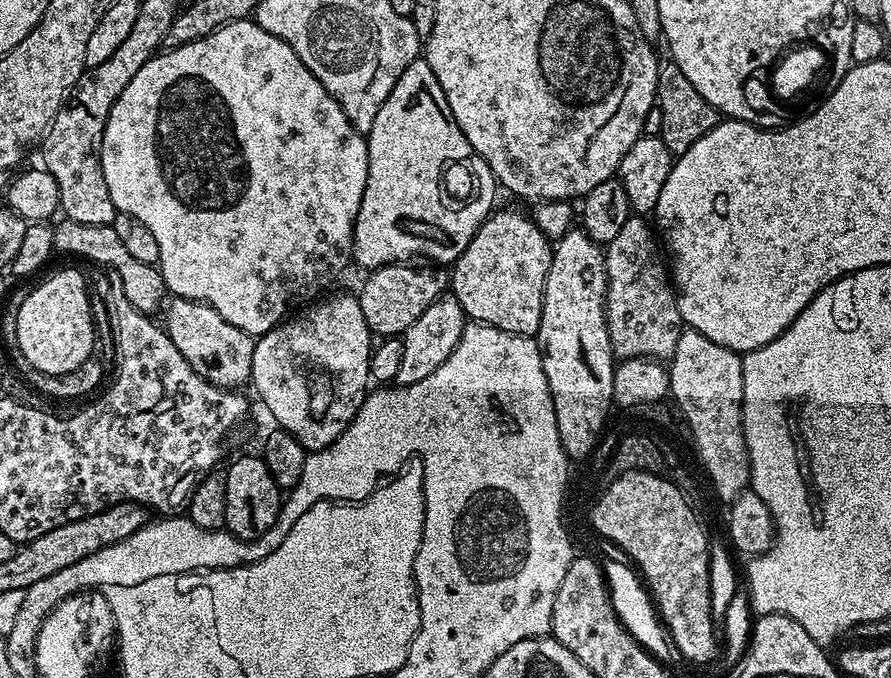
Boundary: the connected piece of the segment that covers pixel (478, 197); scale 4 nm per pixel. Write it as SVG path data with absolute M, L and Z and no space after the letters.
M418 58L414 62L410 62L410 66L406 66L406 70L402 70L402 78L398 78L394 90L390 90L390 98L386 98L386 102L382 102L382 110L378 110L378 118L374 118L374 126L366 134L366 139L368 141L368 173L366 174L366 190L362 194L362 206L358 206L358 218L352 235L354 264L364 268L363 270L371 270L387 264L403 264L411 261L413 259L411 256L425 256L428 259L425 261L448 266L459 258L462 250L473 247L477 230L484 225L484 221L493 211L492 203L496 200L498 185L490 166L477 154L474 146L470 146L470 142L466 138L466 134L462 134L458 122L454 122L454 114L446 102L446 94L442 94L442 86L438 86L438 78L434 78L434 70L430 70L427 60Z

